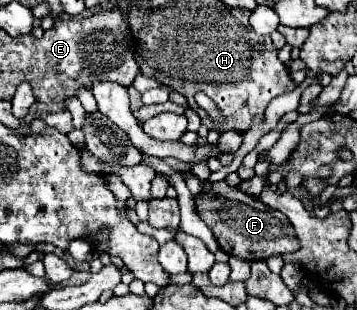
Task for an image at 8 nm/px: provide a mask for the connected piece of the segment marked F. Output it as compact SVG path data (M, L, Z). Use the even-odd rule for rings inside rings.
M225 181L213 183L209 191L203 191L199 199L195 199L199 217L207 223L207 227L213 231L219 247L233 257L245 259L245 261L265 261L273 255L293 253L299 249L299 241L295 237L293 225L287 221L287 217L275 209L269 209L255 197L243 193L237 187L229 187ZM219 191L223 197L213 197L211 193Z

